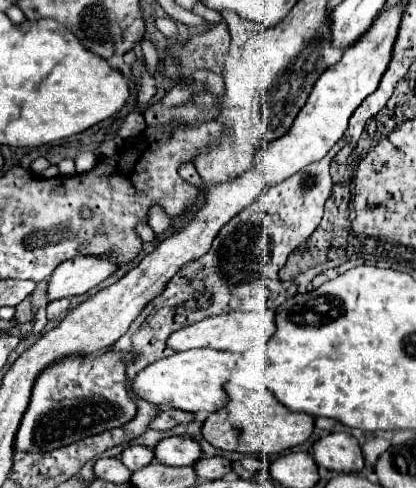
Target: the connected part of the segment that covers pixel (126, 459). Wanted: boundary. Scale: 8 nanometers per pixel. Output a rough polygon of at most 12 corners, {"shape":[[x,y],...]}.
{"shape":[[130,445],[120,459],[130,471],[138,471],[154,459],[154,451]]}

